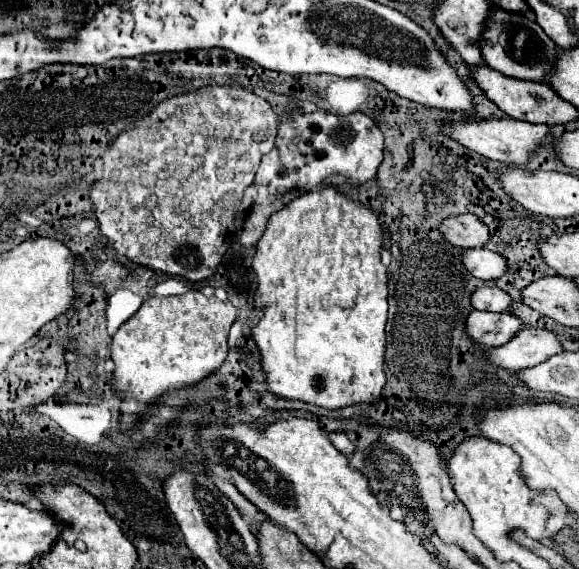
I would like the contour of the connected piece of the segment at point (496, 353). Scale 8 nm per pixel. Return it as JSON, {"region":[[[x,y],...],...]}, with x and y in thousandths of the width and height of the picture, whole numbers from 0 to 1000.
{"region":[[[907,576],[883,601],[845,615],[841,626],[858,643],[893,654],[921,647],[965,619],[972,619],[972,608],[959,583],[941,576]]]}

